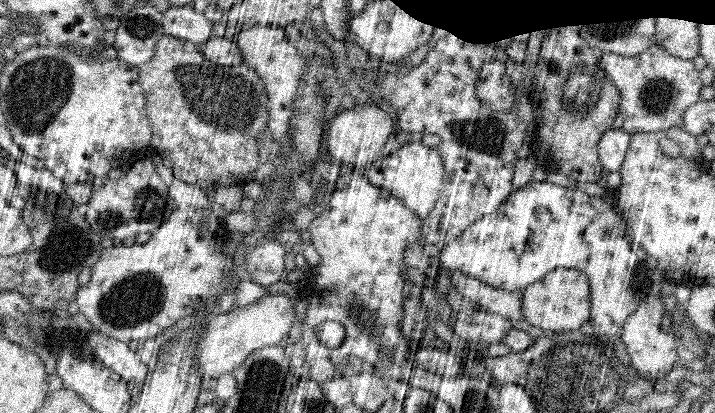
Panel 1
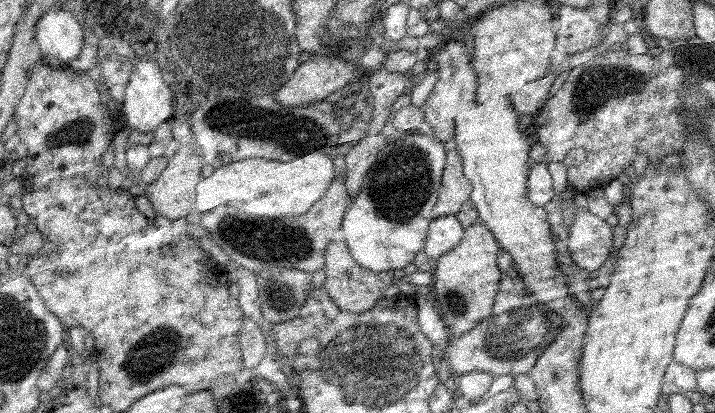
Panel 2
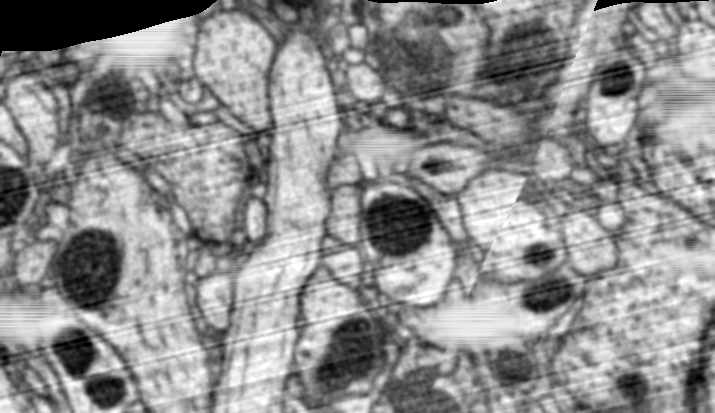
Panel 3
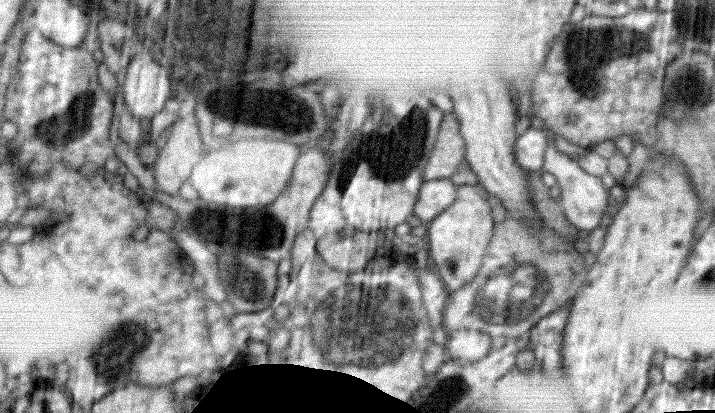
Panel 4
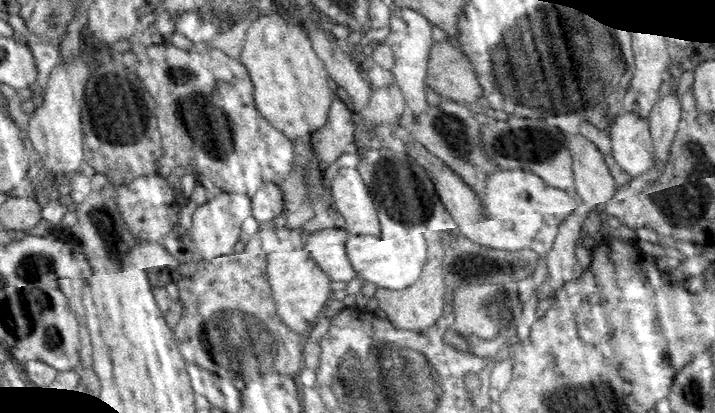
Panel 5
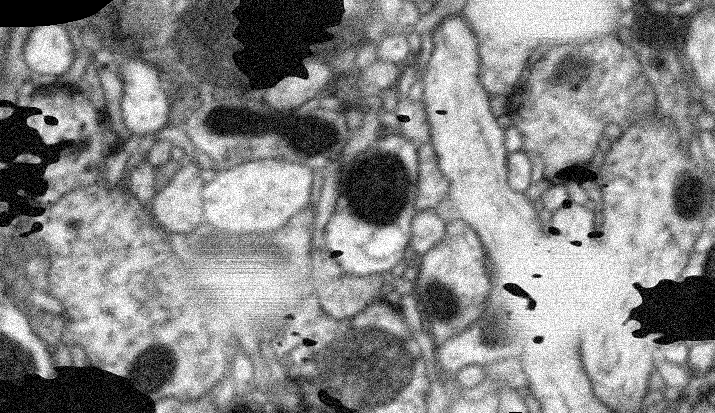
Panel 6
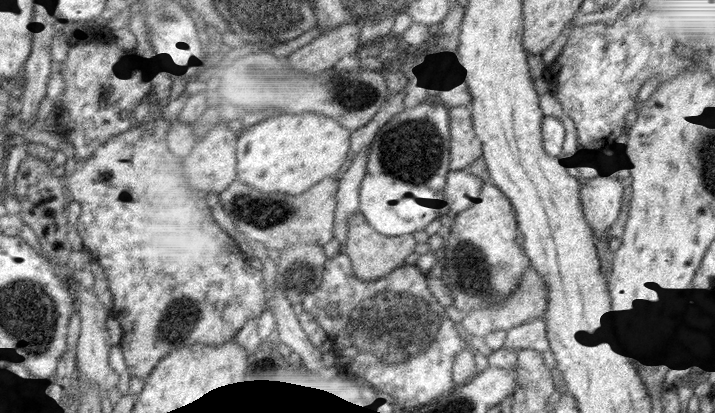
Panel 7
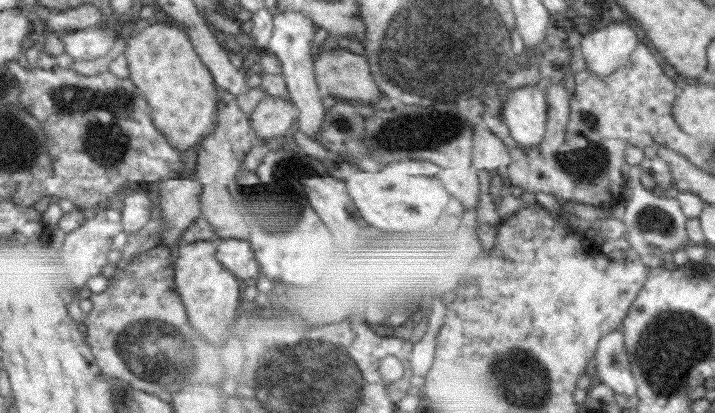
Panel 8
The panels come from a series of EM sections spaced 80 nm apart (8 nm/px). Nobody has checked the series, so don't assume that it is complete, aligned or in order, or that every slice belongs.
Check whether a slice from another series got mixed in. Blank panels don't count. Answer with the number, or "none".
1

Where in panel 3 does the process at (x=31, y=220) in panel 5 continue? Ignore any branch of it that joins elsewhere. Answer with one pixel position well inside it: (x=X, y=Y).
(x=29, y=268)

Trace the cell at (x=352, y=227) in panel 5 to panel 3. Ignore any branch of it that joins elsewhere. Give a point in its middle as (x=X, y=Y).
(x=343, y=222)

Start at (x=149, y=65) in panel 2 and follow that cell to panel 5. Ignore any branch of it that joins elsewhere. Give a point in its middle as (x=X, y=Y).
(x=631, y=142)

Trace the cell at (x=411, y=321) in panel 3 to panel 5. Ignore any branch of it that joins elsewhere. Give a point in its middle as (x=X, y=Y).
(x=417, y=308)

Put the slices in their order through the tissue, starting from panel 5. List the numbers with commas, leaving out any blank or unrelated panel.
5, 8, 4, 2, 6, 7, 3

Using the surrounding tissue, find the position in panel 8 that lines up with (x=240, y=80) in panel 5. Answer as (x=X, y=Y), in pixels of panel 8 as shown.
(x=131, y=97)

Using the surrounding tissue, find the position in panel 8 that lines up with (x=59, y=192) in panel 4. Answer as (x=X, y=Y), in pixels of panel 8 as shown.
(x=582, y=214)

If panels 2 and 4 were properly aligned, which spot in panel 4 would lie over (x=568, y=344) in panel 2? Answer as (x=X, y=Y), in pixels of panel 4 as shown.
(x=561, y=306)

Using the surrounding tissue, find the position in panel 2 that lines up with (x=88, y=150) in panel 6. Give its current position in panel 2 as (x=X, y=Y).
(x=86, y=134)

